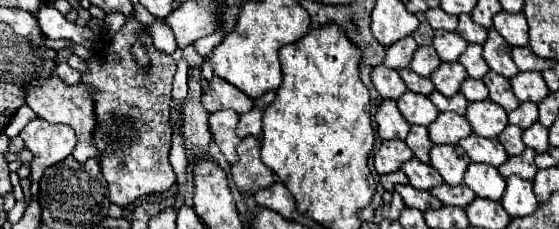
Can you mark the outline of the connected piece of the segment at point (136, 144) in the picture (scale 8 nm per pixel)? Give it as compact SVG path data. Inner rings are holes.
M130 19L124 23L124 27L114 35L114 39L106 45L106 49L100 49L96 53L94 59L88 61L88 73L82 73L82 83L88 83L96 89L94 101L96 101L96 135L94 135L94 143L98 147L100 153L100 167L102 167L102 175L108 183L108 197L114 205L126 209L130 203L134 203L138 197L144 195L156 195L156 193L164 193L168 191L174 181L176 175L172 171L172 165L168 161L168 153L170 153L170 141L172 141L172 129L170 129L170 91L172 91L172 79L176 73L176 61L170 55L164 55L160 51L156 51L152 47L152 39L148 33L142 33L142 25L136 19ZM136 41L142 41L148 49L150 55L150 69L142 71L132 53L130 53L130 45ZM110 51L114 51L116 55L120 55L120 59L114 59L110 55Z

